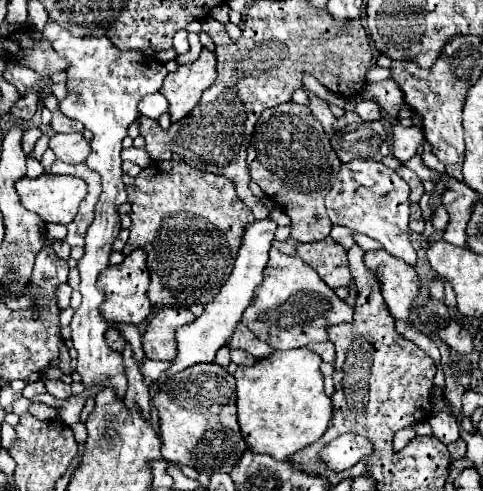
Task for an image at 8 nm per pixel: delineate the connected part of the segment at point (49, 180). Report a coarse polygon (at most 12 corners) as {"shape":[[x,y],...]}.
{"shape":[[40,175],[16,183],[22,207],[68,225],[88,185]]}

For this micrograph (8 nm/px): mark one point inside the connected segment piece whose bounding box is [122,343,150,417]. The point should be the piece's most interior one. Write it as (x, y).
(137, 392)

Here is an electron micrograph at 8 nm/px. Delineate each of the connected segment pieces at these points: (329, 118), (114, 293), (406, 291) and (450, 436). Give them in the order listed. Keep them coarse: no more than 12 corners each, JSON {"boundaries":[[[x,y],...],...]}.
{"boundaries":[[[310,95],[310,109],[322,123],[324,131],[332,135],[336,117],[332,115],[328,103]],[[144,251],[100,273],[108,321],[140,325],[150,315]],[[384,249],[364,261],[382,283],[392,317],[412,325],[420,279]],[[432,413],[428,423],[434,437],[450,445],[460,437],[456,419]]]}

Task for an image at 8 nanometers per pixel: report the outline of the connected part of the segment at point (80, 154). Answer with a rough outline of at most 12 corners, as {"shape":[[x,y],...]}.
{"shape":[[56,133],[50,149],[56,159],[84,163],[90,145],[82,133]]}

